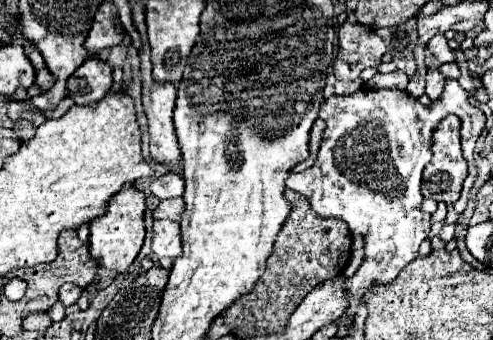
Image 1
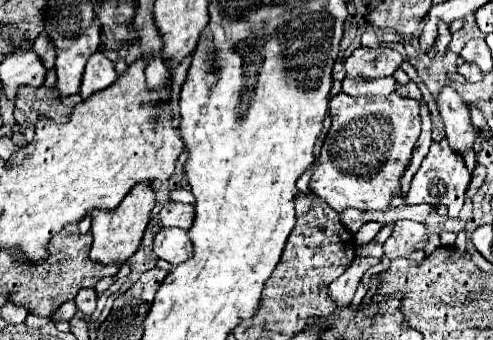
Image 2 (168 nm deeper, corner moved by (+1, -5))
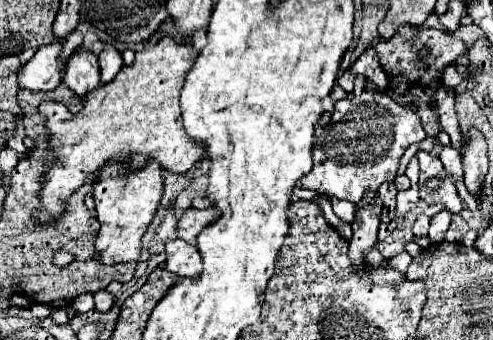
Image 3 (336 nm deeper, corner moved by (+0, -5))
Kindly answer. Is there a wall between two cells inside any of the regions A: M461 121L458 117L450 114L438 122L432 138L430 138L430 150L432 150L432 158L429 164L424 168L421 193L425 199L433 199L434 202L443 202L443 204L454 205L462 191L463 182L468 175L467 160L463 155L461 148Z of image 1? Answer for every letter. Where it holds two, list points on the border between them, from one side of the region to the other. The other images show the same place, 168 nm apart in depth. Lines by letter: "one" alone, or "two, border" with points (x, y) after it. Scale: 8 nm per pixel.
A: one

